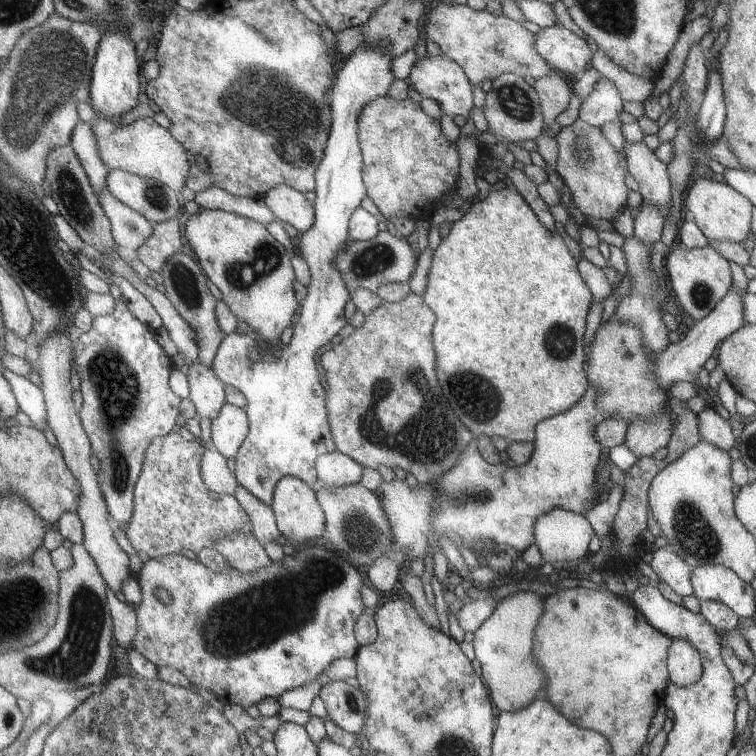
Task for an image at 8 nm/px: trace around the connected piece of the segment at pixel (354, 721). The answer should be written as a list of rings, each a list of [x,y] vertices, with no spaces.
[[[345,681],[325,684],[319,692],[324,701],[328,718],[338,728],[354,735],[362,730],[367,715],[367,698],[361,687],[356,688]]]

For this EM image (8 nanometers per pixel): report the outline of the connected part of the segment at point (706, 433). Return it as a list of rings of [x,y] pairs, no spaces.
[[[706,407],[702,412],[697,414],[699,438],[704,438],[706,442],[718,446],[720,450],[730,452],[736,444],[732,426],[724,416],[720,416],[717,408]]]

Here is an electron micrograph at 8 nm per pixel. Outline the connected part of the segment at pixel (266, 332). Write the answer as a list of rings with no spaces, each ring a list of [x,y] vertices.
[[[201,209],[192,215],[185,225],[185,234],[190,246],[198,256],[200,266],[206,276],[216,284],[222,292],[224,304],[234,312],[238,320],[243,320],[250,327],[250,332],[256,333],[261,339],[274,346],[280,338],[280,332],[292,324],[292,316],[296,314],[296,298],[294,298],[294,270],[290,266],[290,258],[295,256],[288,252],[261,223],[239,214],[223,210]]]

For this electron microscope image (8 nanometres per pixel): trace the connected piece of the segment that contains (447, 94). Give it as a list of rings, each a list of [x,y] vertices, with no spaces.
[[[442,53],[436,54],[436,56],[425,55],[423,58],[418,59],[408,75],[408,81],[423,97],[435,100],[444,114],[452,116],[461,114],[468,117],[474,107],[472,84],[468,82],[462,68]]]

